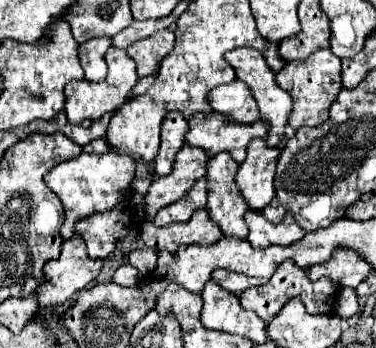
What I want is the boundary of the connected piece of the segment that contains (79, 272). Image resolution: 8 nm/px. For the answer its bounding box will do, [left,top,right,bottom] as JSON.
[38,232,104,306]

